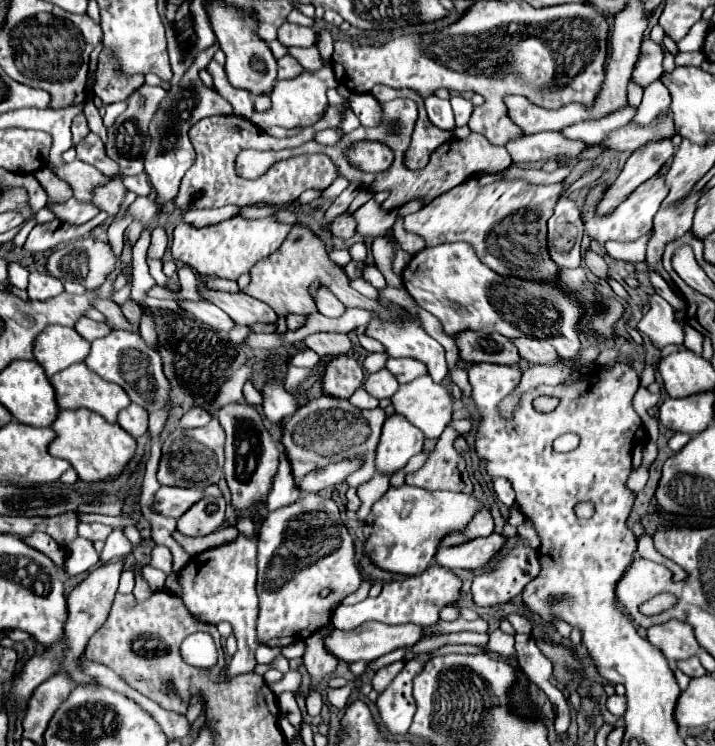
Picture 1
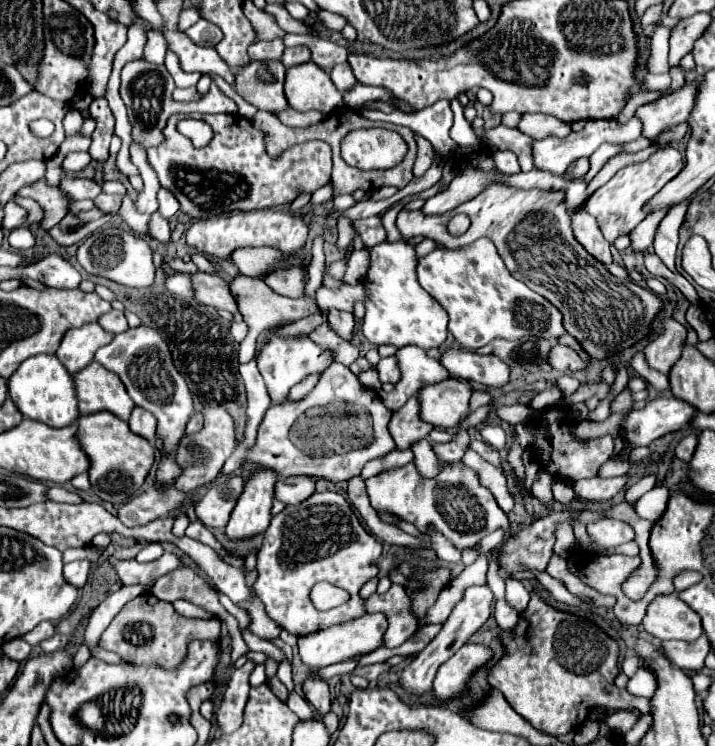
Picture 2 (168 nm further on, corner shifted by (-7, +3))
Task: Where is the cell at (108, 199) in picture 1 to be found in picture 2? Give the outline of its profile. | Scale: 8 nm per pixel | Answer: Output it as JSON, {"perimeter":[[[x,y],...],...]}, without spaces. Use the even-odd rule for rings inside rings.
{"perimeter":[[[64,179],[60,183],[60,189],[74,201],[80,199],[94,199],[102,193],[102,185],[92,179]]]}

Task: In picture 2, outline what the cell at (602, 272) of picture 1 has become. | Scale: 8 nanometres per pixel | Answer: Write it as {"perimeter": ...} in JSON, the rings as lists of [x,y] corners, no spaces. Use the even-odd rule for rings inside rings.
{"perimeter":[[[576,211],[572,215],[572,229],[574,229],[574,237],[578,239],[578,243],[582,243],[582,247],[594,257],[594,259],[612,259],[610,257],[610,243],[602,237],[596,221],[586,213],[586,211]]]}

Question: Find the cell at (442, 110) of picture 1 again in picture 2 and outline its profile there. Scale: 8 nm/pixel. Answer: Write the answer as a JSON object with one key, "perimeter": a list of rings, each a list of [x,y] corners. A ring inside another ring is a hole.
{"perimeter":[[[446,99],[440,101],[440,105],[430,105],[412,114],[400,111],[384,114],[378,110],[361,110],[360,113],[371,121],[390,122],[414,129],[416,133],[424,135],[434,145],[436,153],[444,157],[452,157],[456,149],[456,143],[448,135],[452,127],[452,109],[450,109],[450,101]]]}

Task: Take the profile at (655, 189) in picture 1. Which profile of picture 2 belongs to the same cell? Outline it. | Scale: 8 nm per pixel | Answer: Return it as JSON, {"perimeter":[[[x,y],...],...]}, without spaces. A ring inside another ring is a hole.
{"perimeter":[[[672,145],[664,147],[664,149],[656,151],[654,155],[650,155],[646,161],[620,169],[606,185],[602,185],[594,195],[588,197],[588,201],[584,203],[584,209],[598,221],[598,227],[600,227],[602,235],[606,237],[606,241],[614,243],[616,237],[628,235],[648,215],[646,203],[668,181],[672,181],[682,171],[682,167],[684,167],[684,161],[682,161],[680,151]]]}

